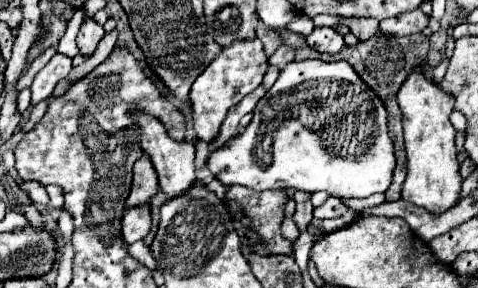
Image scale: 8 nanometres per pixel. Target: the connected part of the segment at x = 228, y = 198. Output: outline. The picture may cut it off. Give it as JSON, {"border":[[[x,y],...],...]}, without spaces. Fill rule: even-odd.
{"border":[[[234,185],[234,187],[228,187],[226,195],[224,195],[224,203],[236,203],[242,213],[250,219],[248,221],[248,229],[252,229],[256,235],[262,237],[264,241],[264,247],[268,253],[282,253],[282,255],[292,255],[292,243],[286,241],[282,235],[280,235],[280,223],[284,219],[284,203],[286,203],[286,197],[288,193],[282,191],[282,189],[270,189],[270,191],[250,191],[248,187],[240,187],[240,185]]]}

